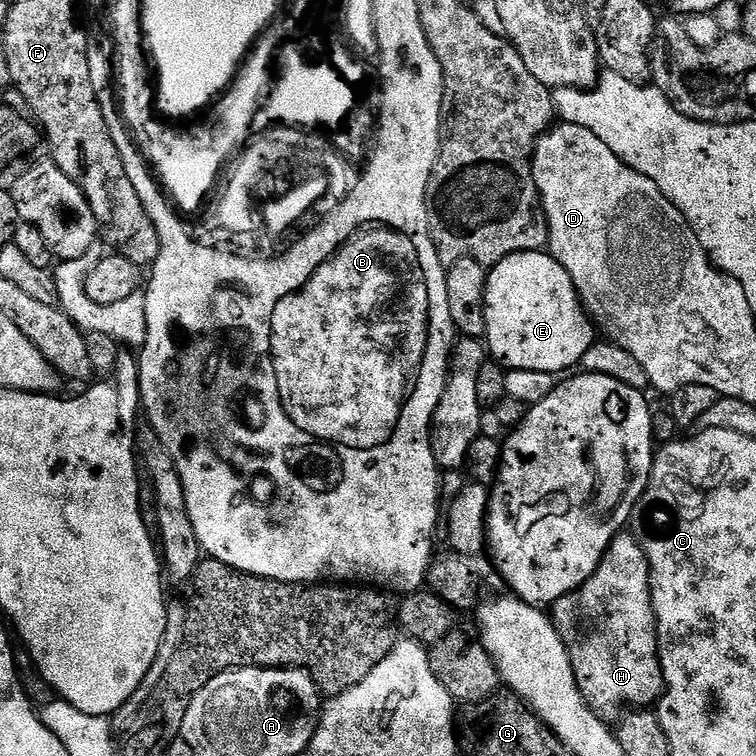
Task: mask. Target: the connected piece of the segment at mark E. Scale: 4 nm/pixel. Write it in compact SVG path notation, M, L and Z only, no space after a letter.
M544 250L515 252L491 265L484 295L484 317L487 355L505 369L564 374L575 369L586 350L598 340L592 317L584 311L570 274Z

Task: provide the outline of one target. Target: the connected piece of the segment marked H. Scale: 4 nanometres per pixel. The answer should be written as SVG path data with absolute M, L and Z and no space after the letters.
M616 536L592 577L578 590L566 594L551 605L550 615L552 624L570 654L578 690L593 712L609 718L623 704L652 706L663 696L664 672L660 668L660 657L656 651L656 615L652 609L650 570L644 547L635 536Z

